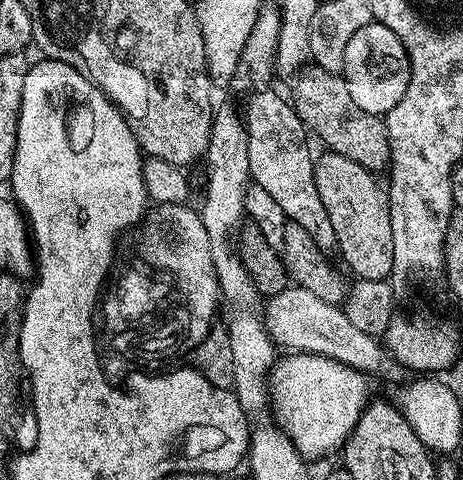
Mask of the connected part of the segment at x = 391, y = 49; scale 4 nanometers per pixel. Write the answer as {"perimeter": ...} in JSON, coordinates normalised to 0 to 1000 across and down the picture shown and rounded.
{"perimeter":[[[803,46],[769,63],[769,71],[760,71],[760,81],[752,88],[752,104],[743,104],[743,138],[737,156],[752,179],[752,196],[760,196],[760,206],[769,210],[769,221],[778,221],[778,229],[795,229],[795,238],[806,242],[832,244],[834,233],[847,229],[847,221],[855,221],[864,204],[873,204],[873,188],[881,188],[886,123],[864,79],[855,79],[855,71],[838,63],[838,54]]]}

